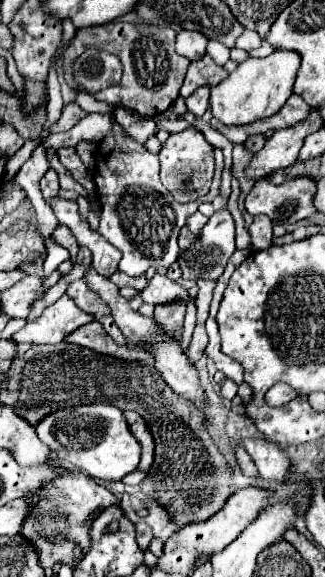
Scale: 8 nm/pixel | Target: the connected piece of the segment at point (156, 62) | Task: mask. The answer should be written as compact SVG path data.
M113 21L111 25L105 25L105 27L77 31L75 39L67 47L63 55L63 75L65 75L67 85L75 91L83 91L83 87L73 79L73 63L85 49L105 49L117 55L123 65L121 81L111 89L103 89L95 93L97 101L107 101L115 107L127 107L141 117L155 117L171 107L171 103L179 97L179 89L183 85L187 67L191 63L185 57L179 57L175 53L175 29L173 27Z

